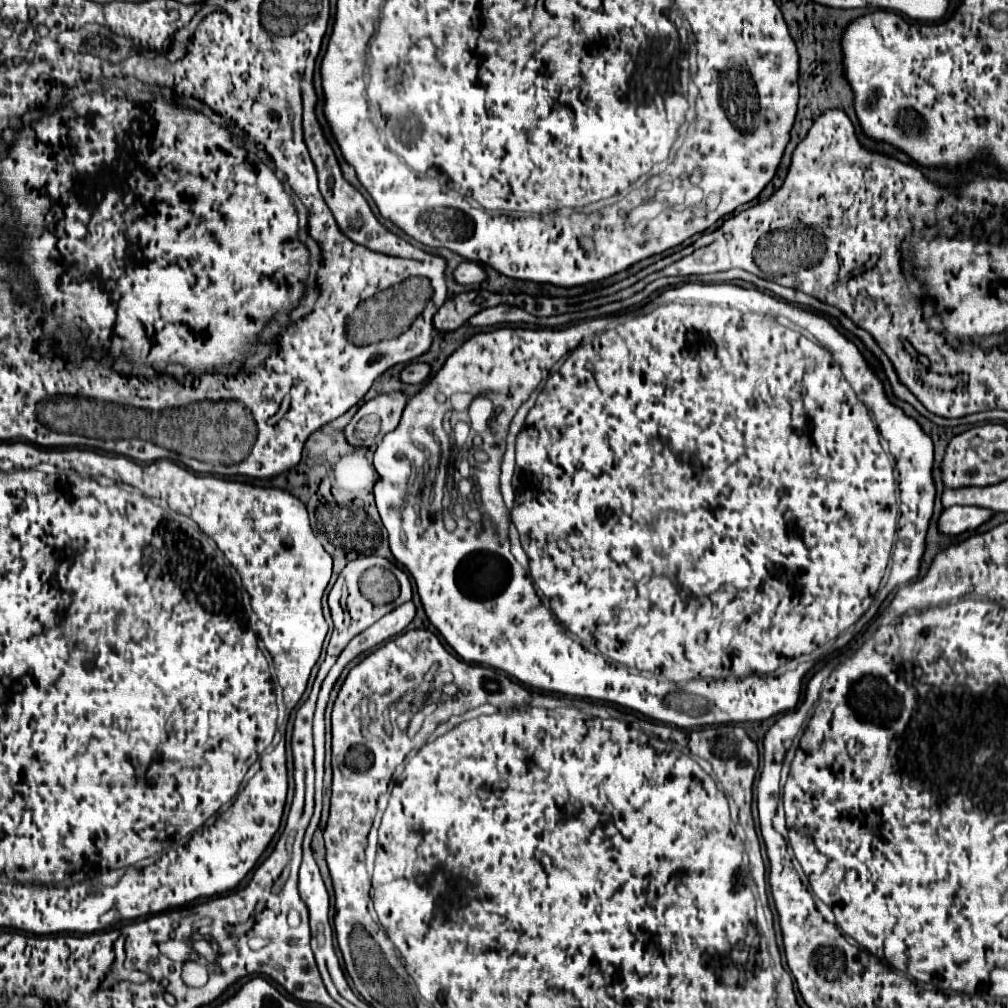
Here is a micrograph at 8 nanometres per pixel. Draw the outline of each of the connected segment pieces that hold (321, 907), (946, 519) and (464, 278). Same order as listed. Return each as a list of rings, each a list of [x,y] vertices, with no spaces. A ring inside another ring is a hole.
[[[317,775],[315,783],[315,813],[311,817],[311,823],[305,833],[303,841],[303,863],[299,871],[299,895],[309,907],[309,917],[311,917],[311,935],[313,939],[325,939],[329,941],[327,935],[331,935],[331,925],[329,925],[329,895],[325,889],[325,883],[319,875],[319,867],[311,855],[311,837],[313,831],[317,829],[319,815],[321,815],[321,795],[323,795],[323,779]],[[323,935],[323,937],[321,937]]]
[[[949,507],[943,509],[937,529],[943,535],[961,535],[963,531],[977,529],[981,523],[985,523],[993,513],[981,507]]]
[[[463,261],[455,271],[453,271],[453,279],[459,285],[479,285],[485,281],[485,271],[481,269],[479,263],[473,261]]]

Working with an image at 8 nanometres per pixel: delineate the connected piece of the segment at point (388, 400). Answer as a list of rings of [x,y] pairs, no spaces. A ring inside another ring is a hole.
[[[389,393],[389,395],[377,395],[375,399],[363,403],[359,407],[359,411],[355,413],[355,417],[351,419],[351,423],[345,427],[345,439],[347,443],[351,443],[353,439],[353,429],[355,429],[355,423],[365,417],[365,415],[377,415],[381,419],[381,435],[393,431],[397,425],[399,425],[399,419],[401,419],[401,413],[403,413],[403,407],[407,403],[407,395],[403,393]]]

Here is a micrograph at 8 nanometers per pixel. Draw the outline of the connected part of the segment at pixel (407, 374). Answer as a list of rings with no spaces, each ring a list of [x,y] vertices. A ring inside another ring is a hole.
[[[411,363],[401,371],[401,381],[407,385],[423,383],[429,377],[429,365],[427,363]]]

